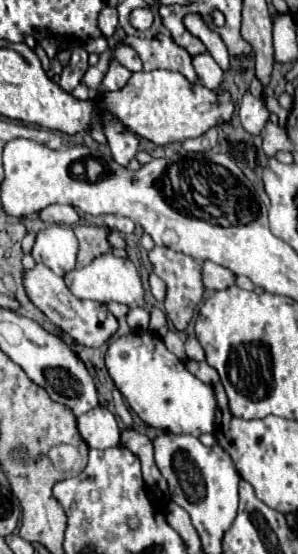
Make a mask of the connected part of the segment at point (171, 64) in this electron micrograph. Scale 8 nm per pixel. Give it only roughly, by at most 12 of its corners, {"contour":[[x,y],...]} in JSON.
{"contour":[[160,33],[152,39],[126,37],[144,71],[182,73],[190,85],[198,75],[190,55]]}

